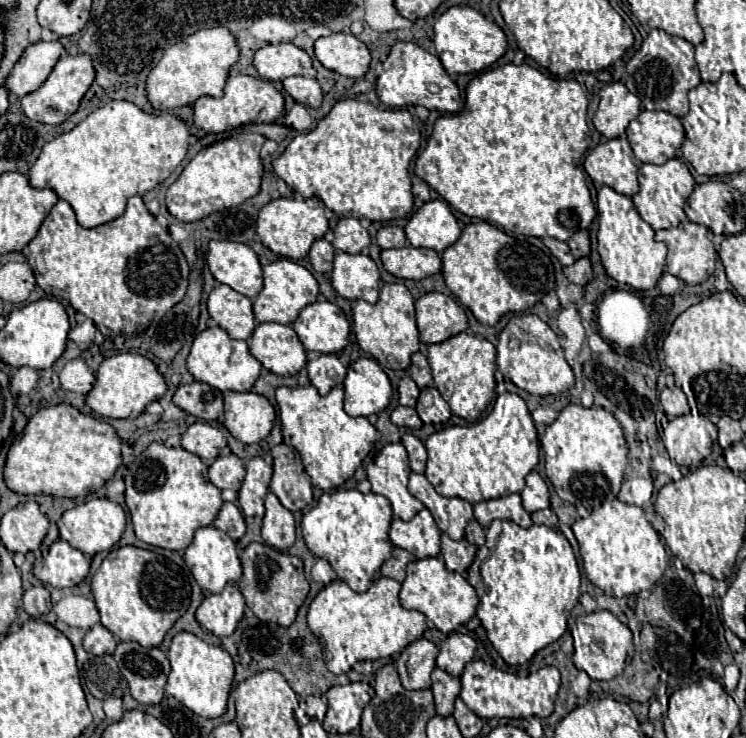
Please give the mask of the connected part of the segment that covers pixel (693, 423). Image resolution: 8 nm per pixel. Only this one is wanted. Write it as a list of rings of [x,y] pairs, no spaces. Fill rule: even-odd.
[[[688,413],[669,421],[661,439],[671,459],[685,467],[697,467],[711,455],[717,434],[716,425],[706,416]]]

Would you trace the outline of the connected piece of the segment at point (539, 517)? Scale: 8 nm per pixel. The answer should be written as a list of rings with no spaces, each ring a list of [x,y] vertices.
[[[550,508],[531,513],[531,519],[537,525],[549,525],[549,527],[553,527],[558,522],[558,517]]]

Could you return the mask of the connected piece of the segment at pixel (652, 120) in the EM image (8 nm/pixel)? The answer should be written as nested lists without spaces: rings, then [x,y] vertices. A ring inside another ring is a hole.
[[[641,111],[629,123],[627,137],[639,162],[663,165],[675,157],[685,131],[681,119],[667,111]]]

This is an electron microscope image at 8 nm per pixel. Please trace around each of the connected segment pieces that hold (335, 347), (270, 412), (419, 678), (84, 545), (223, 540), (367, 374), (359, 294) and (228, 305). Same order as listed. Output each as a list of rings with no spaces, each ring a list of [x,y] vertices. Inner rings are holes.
[[[315,301],[301,309],[291,325],[307,351],[339,353],[349,339],[349,321],[345,313],[329,301]]]
[[[225,391],[225,419],[227,431],[241,443],[257,443],[265,439],[275,421],[273,405],[253,391]]]
[[[425,637],[415,639],[401,651],[397,659],[397,669],[405,689],[417,691],[431,687],[431,671],[435,669],[437,653],[437,645]]]
[[[91,499],[87,503],[81,503],[81,505],[65,511],[61,515],[61,519],[57,521],[61,539],[89,557],[93,557],[101,551],[109,551],[115,543],[119,543],[119,539],[125,531],[125,525],[127,525],[127,519],[125,519],[123,507],[109,499]]]
[[[201,527],[195,531],[195,539],[193,543],[185,549],[185,563],[191,569],[195,581],[199,583],[199,587],[205,593],[221,593],[221,589],[227,583],[235,583],[241,579],[241,561],[237,555],[237,547],[235,541],[227,535],[221,533],[215,527]]]
[[[361,357],[351,363],[343,387],[345,413],[351,417],[381,413],[389,405],[389,399],[393,395],[389,377],[371,357]]]
[[[339,251],[335,255],[331,283],[335,291],[345,299],[365,299],[369,303],[375,303],[379,297],[381,275],[367,253],[349,255]]]
[[[217,285],[207,299],[207,311],[211,319],[223,327],[231,339],[249,339],[255,329],[255,315],[251,301],[233,291],[229,285]]]

